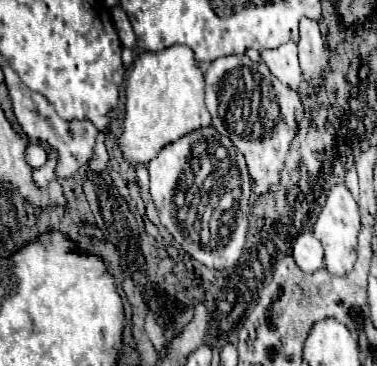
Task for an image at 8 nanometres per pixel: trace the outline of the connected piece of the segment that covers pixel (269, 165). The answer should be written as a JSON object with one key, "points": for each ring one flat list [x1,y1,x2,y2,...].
{"points":[[237,55,237,57,219,57,207,65,205,69,205,105,211,113,213,127,223,137,229,137,231,143,245,155,249,175,253,179,253,193,259,197,265,197,271,191,271,187,279,185,281,171,285,167,285,159,277,159,277,151,287,149,287,155,289,155,291,143,299,131,299,121,303,119,303,103,299,95,293,89,285,87,279,79,275,79,263,63,251,61,247,55]]}

